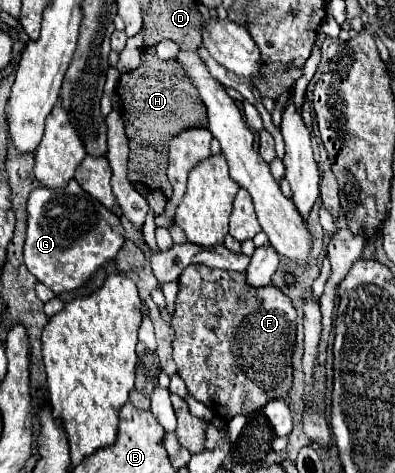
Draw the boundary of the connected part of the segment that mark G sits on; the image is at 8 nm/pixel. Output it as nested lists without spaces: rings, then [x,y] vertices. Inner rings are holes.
[[[73,179],[65,189],[37,187],[27,199],[27,233],[23,259],[27,269],[55,295],[73,291],[123,247],[123,227],[117,215],[85,193]]]

